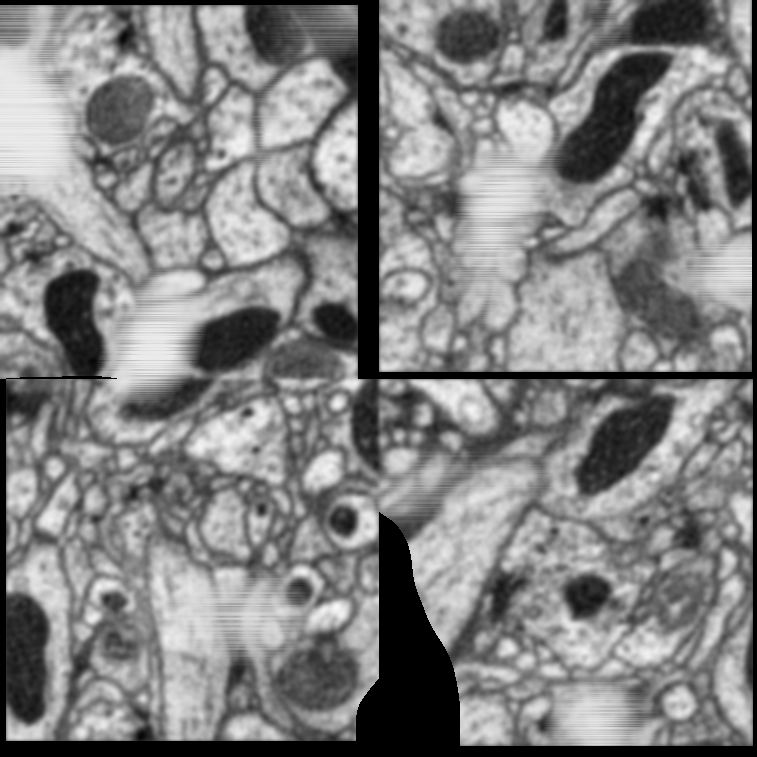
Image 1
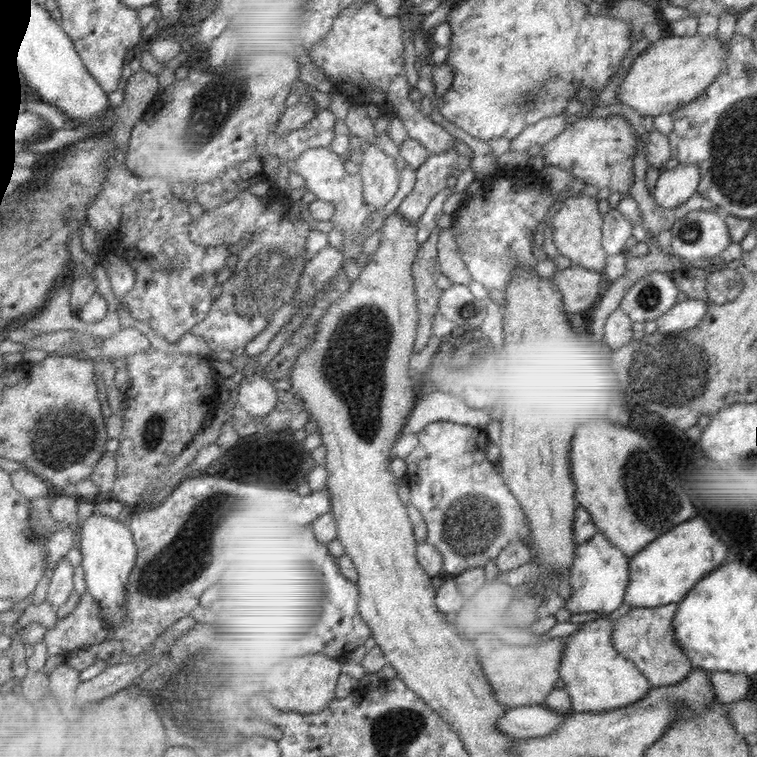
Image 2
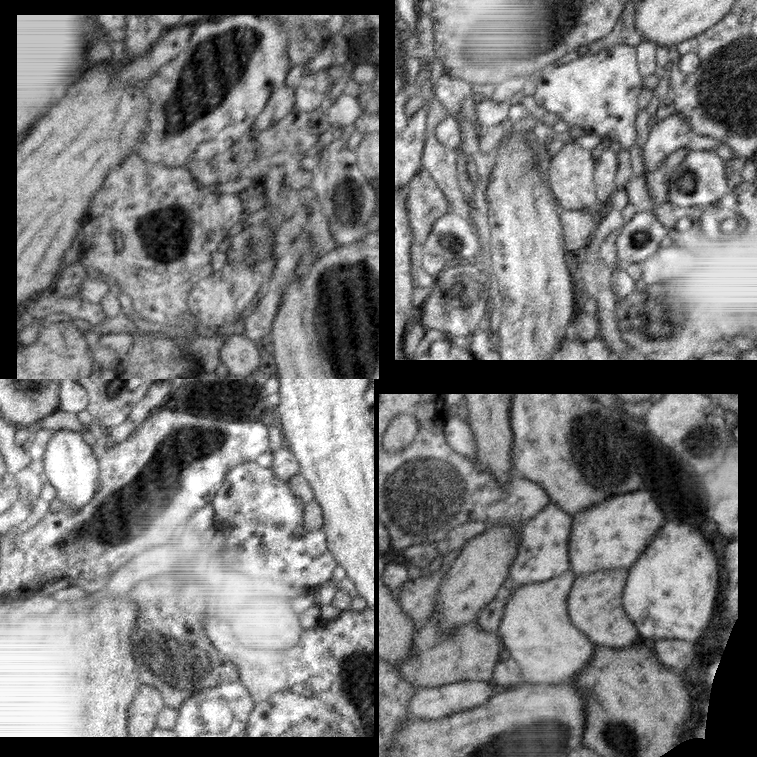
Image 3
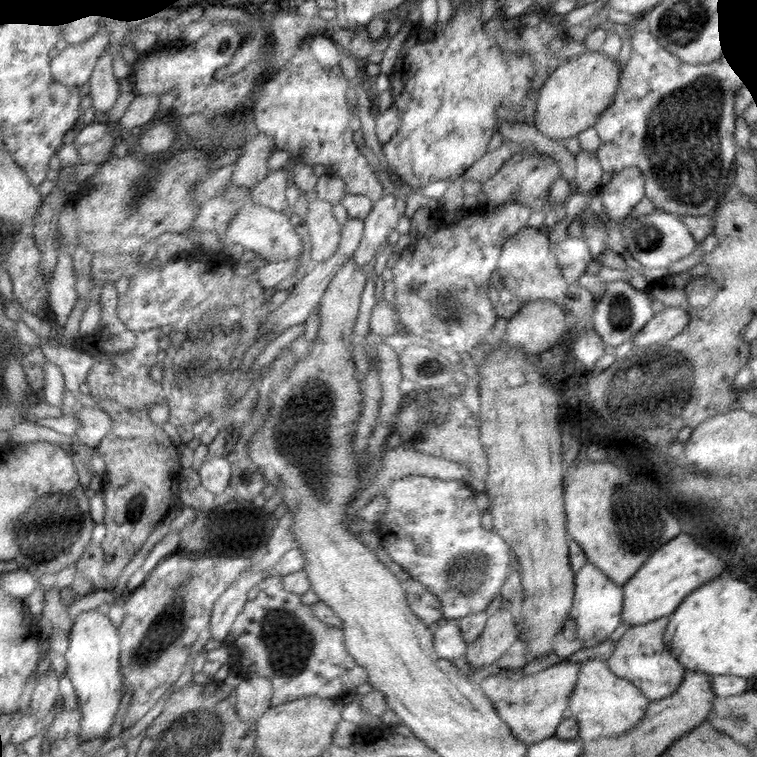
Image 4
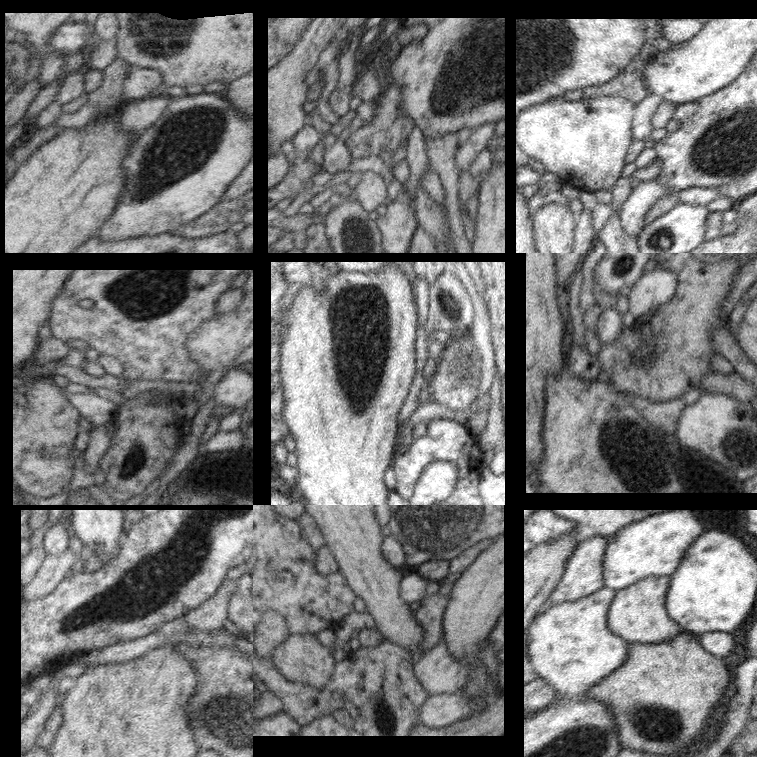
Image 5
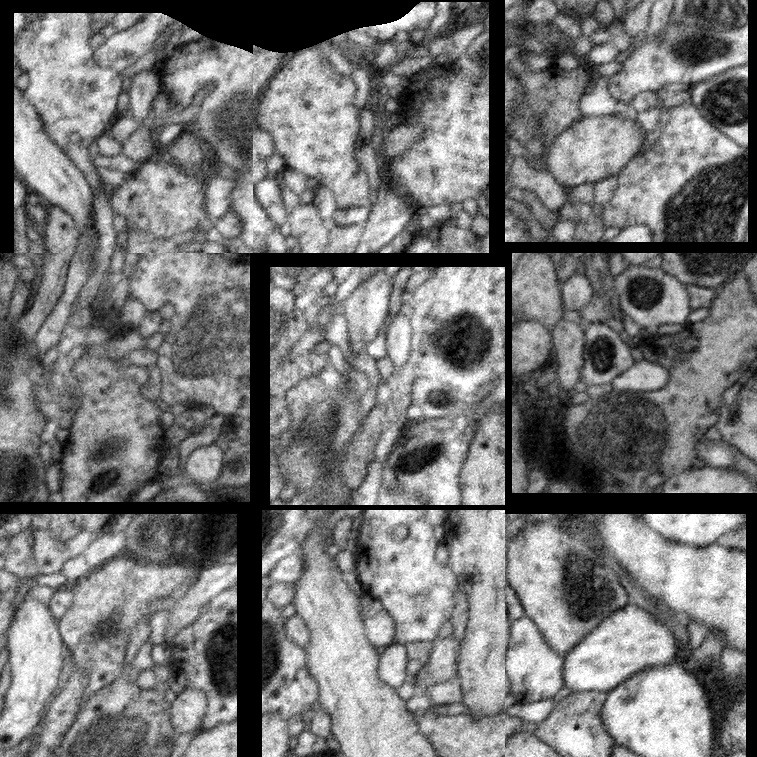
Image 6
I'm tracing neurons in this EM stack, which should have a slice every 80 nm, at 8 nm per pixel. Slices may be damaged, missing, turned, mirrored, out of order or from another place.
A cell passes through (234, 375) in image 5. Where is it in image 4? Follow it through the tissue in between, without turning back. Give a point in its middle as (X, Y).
(214, 473)

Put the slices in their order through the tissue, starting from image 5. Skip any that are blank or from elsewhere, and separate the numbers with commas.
5, 3, 1, 2, 4, 6

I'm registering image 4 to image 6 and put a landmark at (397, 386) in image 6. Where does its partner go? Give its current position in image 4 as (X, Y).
(386, 362)

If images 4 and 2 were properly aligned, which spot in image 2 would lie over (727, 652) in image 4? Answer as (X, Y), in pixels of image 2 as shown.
(737, 649)

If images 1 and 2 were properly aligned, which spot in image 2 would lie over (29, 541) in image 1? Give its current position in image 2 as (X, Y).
(385, 238)

